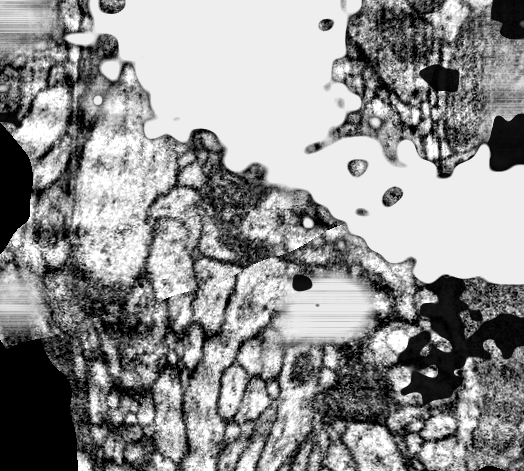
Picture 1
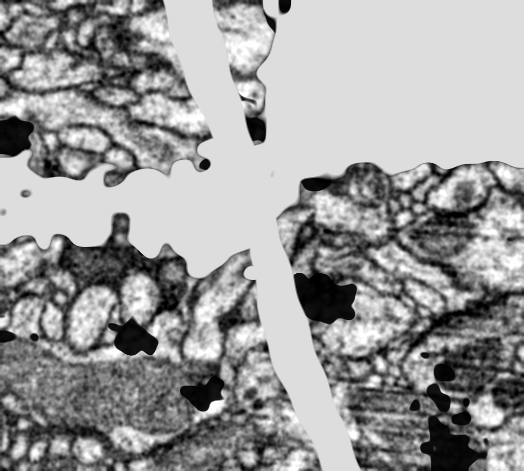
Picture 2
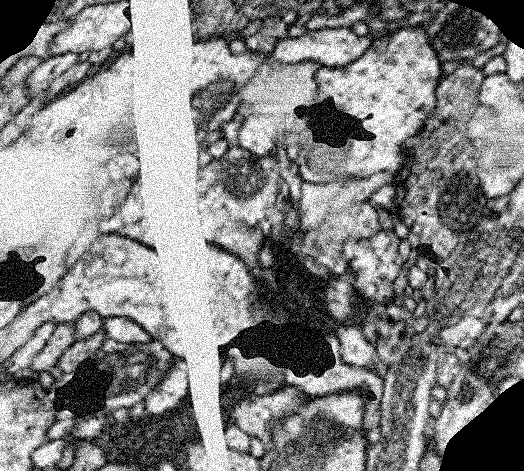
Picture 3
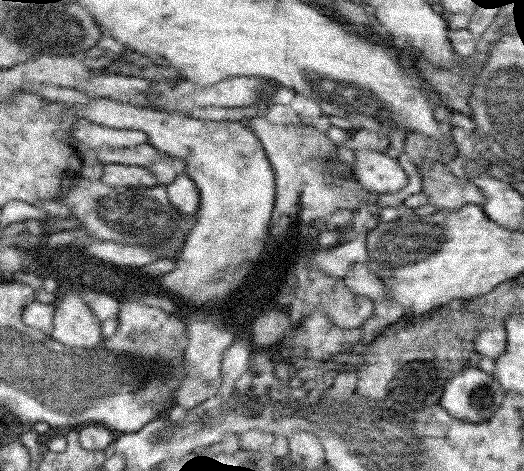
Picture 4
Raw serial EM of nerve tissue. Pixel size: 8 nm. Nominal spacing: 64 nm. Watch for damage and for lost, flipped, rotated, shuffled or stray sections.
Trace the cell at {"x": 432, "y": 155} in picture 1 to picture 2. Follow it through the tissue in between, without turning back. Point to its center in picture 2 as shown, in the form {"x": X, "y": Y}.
{"x": 359, "y": 370}

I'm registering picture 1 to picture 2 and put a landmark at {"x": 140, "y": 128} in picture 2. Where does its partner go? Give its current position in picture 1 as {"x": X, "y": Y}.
{"x": 223, "y": 330}

